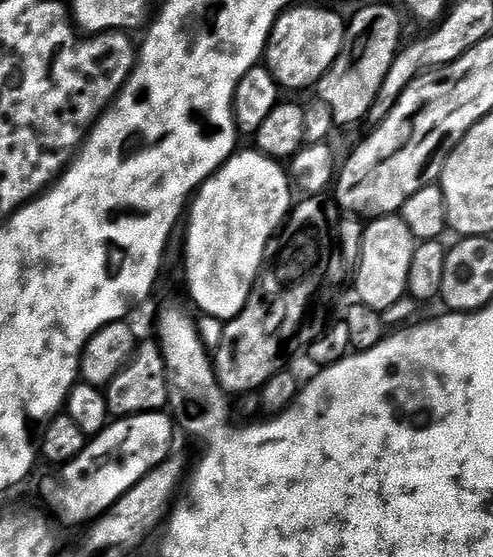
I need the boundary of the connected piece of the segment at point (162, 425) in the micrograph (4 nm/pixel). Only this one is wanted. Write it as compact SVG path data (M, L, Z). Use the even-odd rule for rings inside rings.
M163 410L108 421L102 432L94 435L79 455L58 467L59 474L44 480L46 509L63 522L90 523L107 513L109 507L125 496L125 492L129 492L129 488L133 488L148 472L172 457L171 445L175 442L175 434L175 423L170 413Z

